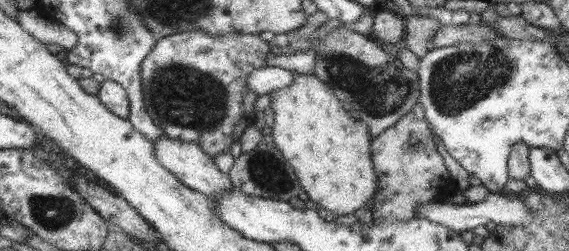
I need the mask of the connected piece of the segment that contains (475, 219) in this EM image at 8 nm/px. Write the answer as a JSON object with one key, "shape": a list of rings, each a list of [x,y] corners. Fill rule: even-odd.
{"shape":[[[488,192],[481,201],[474,203],[466,201],[461,205],[455,205],[448,200],[429,201],[415,207],[414,211],[415,218],[431,221],[431,223],[447,227],[447,230],[452,230],[453,232],[465,232],[465,230],[472,230],[478,226],[483,227],[487,222],[492,222],[496,226],[519,226],[531,222],[533,216],[535,216],[518,198],[513,197],[513,199],[509,199],[509,197],[505,197],[505,195],[501,195],[498,192]]]}

